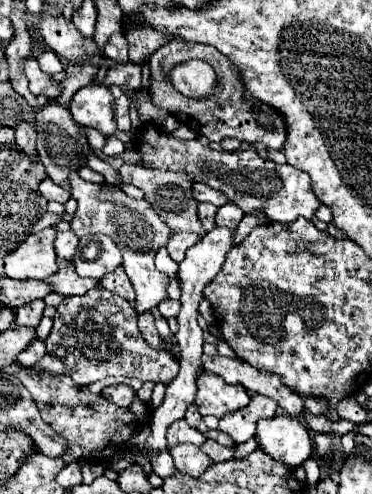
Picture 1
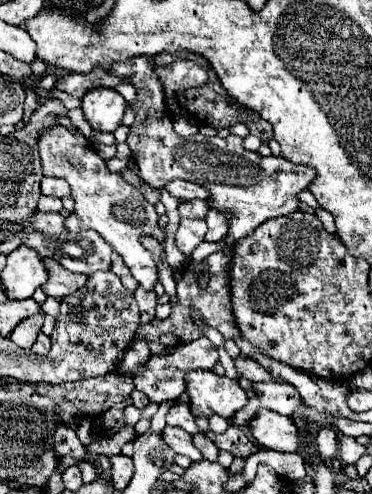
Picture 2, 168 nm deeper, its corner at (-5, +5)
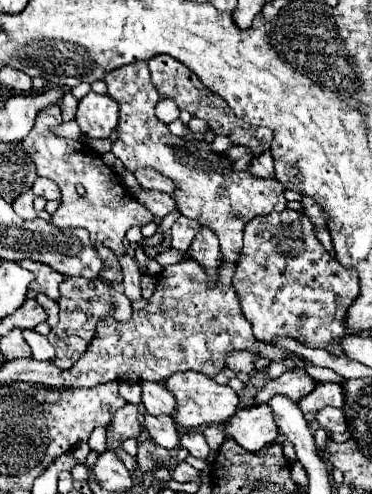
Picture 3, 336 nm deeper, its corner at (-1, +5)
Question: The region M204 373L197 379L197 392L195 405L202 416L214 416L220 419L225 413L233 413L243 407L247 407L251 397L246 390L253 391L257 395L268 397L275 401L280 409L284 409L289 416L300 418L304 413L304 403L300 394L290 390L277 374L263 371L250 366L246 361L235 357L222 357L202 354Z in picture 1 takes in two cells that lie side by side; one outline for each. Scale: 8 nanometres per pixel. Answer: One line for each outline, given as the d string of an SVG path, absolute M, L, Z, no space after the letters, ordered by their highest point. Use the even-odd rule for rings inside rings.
M202 354L205 370L220 375L226 383L242 384L257 395L275 401L289 416L300 418L304 413L304 403L300 394L290 390L277 374L250 366L235 357Z
M204 371L197 379L195 405L202 416L220 419L225 413L233 413L247 407L251 397L242 384L226 383L220 375Z

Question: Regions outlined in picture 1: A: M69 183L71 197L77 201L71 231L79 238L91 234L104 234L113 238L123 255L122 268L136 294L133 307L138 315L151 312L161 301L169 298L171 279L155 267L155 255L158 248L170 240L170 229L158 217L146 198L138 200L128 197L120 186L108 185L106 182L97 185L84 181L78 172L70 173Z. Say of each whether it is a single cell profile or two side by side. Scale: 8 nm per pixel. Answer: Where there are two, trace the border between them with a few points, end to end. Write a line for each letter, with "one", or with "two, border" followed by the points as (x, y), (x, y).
A: one

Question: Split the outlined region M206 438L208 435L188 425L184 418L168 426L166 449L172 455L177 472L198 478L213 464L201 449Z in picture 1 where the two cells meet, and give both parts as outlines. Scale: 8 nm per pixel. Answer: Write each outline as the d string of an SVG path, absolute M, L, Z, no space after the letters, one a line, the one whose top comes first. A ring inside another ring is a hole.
M184 418L172 422L167 429L166 448L176 447L176 445L195 445L202 448L208 435L203 434L201 430L196 430L186 423Z
M176 445L176 447L166 449L172 455L177 472L193 478L202 476L206 469L213 464L212 459L206 455L205 451L195 445Z

